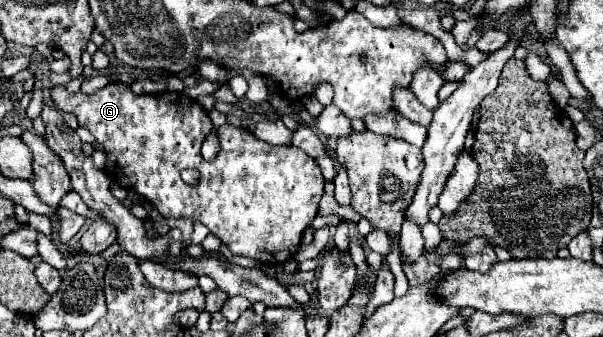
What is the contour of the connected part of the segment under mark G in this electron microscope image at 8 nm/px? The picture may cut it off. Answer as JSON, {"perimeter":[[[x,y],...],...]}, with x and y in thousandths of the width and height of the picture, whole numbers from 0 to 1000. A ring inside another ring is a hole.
{"perimeter":[[[181,246],[154,282],[138,282],[118,279],[106,252],[93,252],[86,261],[85,297],[96,326],[121,335],[131,353],[131,371],[144,377],[171,436],[177,460],[177,525],[204,561],[217,561],[240,585],[270,644],[307,644],[320,662],[337,662],[386,757],[433,774],[433,786],[466,786],[496,745],[499,697],[526,638],[539,549],[532,501],[499,442],[486,430],[453,436],[416,401],[410,383],[373,365],[360,383],[367,448],[343,484],[333,466],[333,424],[340,401],[357,383],[350,347],[327,300],[284,270],[264,282],[224,282],[207,246]],[[303,501],[323,501],[330,513],[327,549],[313,549],[297,525]]]}

